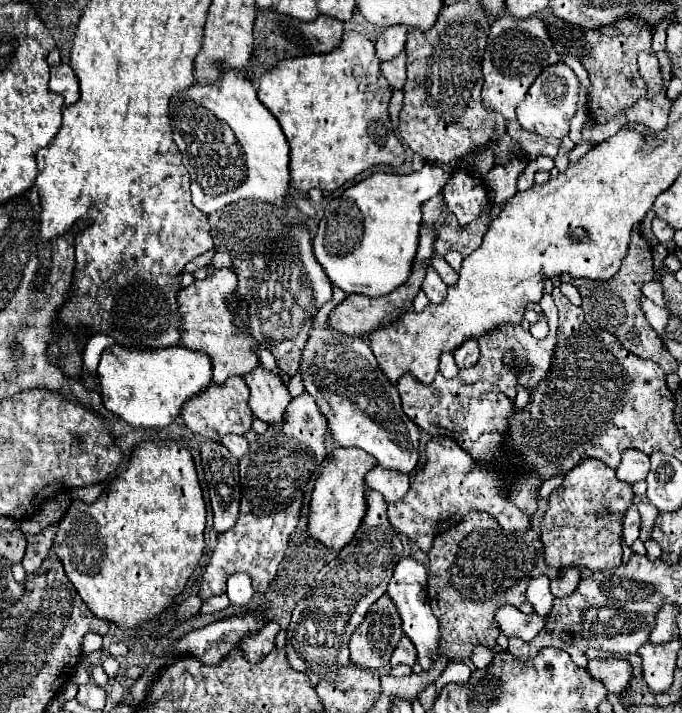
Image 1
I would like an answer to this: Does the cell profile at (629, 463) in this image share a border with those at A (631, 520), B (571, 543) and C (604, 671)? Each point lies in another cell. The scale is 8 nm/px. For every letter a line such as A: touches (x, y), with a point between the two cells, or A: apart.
A: apart
B: touches (621, 480)
C: apart

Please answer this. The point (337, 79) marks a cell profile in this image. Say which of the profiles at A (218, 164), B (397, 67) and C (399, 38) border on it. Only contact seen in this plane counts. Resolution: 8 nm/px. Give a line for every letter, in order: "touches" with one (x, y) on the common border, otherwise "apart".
A: touches (281, 130)
B: touches (385, 77)
C: touches (375, 53)

